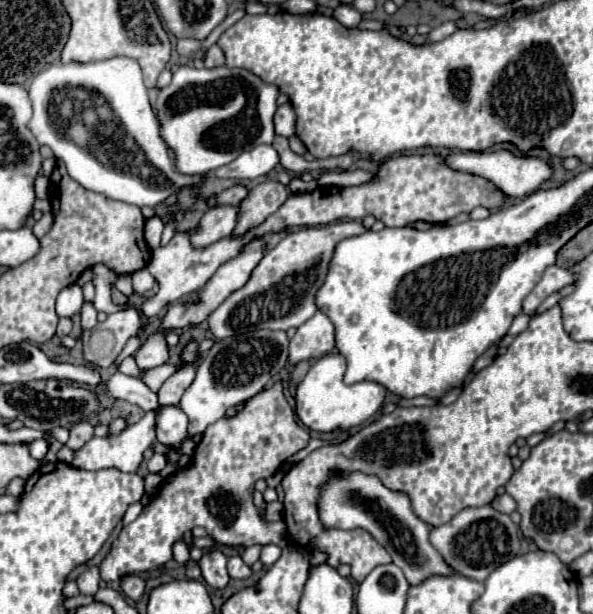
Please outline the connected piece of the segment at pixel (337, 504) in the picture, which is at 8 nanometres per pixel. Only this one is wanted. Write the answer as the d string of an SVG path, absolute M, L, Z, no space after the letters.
M330 472L328 480L320 486L316 506L324 528L366 530L392 556L392 562L404 572L410 584L420 584L432 574L452 574L448 564L444 564L442 556L428 542L428 524L414 516L410 498L404 492L394 492L386 488L378 476L368 476L364 472Z

